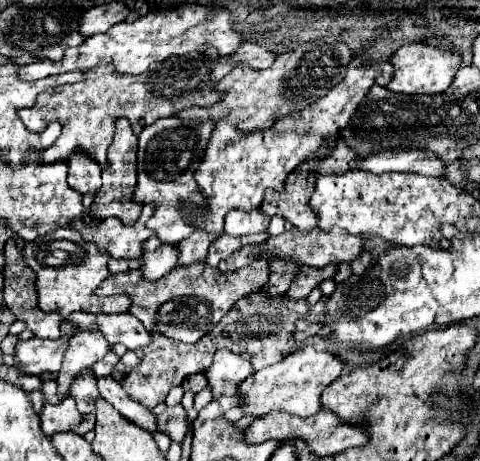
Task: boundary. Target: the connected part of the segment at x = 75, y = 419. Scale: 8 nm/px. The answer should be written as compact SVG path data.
M66 397L58 405L46 403L40 413L40 421L46 435L54 435L60 431L76 431L84 435L94 429L94 415L82 415L76 409L76 401L72 397Z

